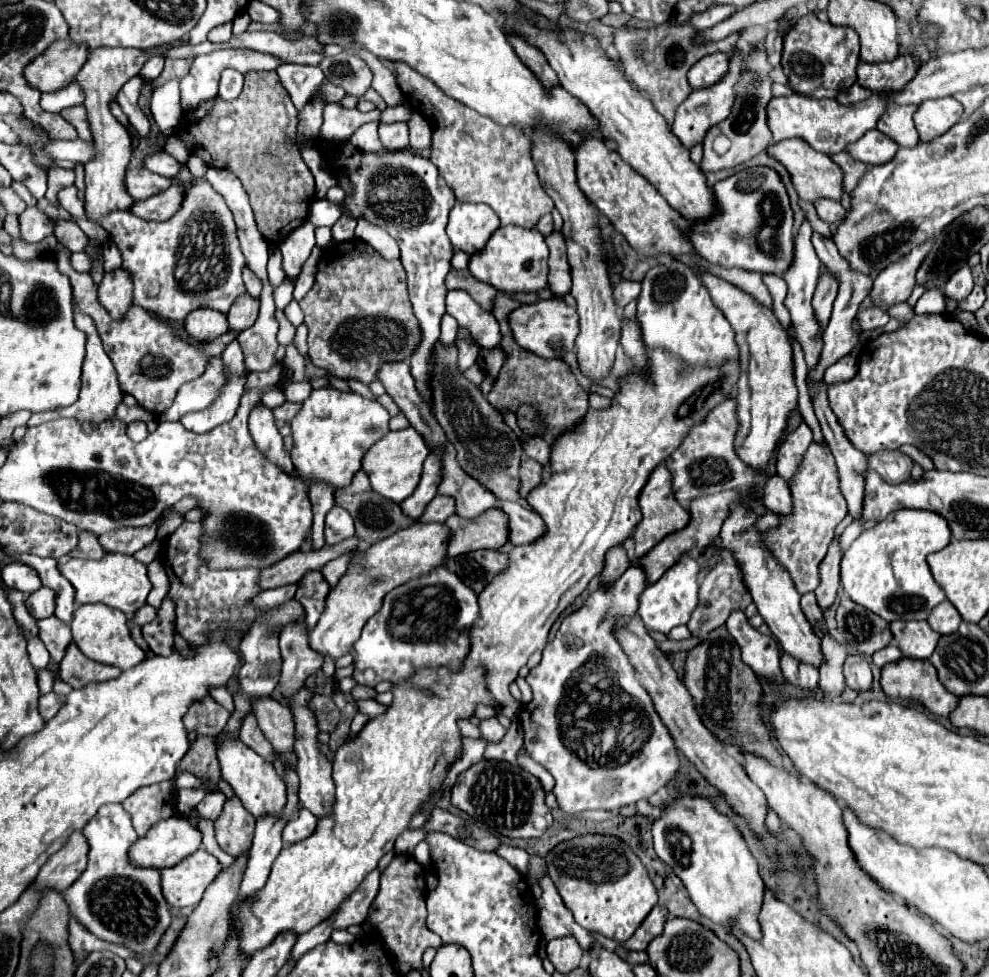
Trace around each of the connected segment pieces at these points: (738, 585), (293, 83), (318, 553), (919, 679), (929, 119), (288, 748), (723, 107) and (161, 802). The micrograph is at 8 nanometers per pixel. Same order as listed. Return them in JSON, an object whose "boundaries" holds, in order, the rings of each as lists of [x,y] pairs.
{"boundaries":[[[[725,552],[725,560],[721,564],[717,564],[703,580],[701,580],[701,588],[699,588],[699,608],[693,612],[691,620],[687,622],[687,628],[691,632],[691,636],[697,636],[699,640],[705,640],[707,634],[711,630],[715,630],[717,626],[725,624],[727,616],[731,610],[739,608],[745,610],[751,604],[751,596],[747,592],[747,588],[743,586],[743,578],[741,578],[741,570],[735,562],[735,558]]],[[[279,64],[277,74],[281,82],[285,84],[295,108],[301,112],[303,106],[309,102],[311,94],[317,90],[317,86],[323,82],[323,72],[319,72],[317,66],[301,66],[301,64]]],[[[351,536],[335,546],[325,544],[319,550],[297,550],[293,554],[289,554],[287,558],[279,560],[279,564],[273,564],[269,568],[261,570],[261,586],[263,590],[267,588],[277,588],[277,586],[287,586],[287,584],[297,584],[307,572],[311,570],[321,570],[327,562],[343,556],[343,554],[351,554],[359,548],[361,540],[357,536]]],[[[901,658],[897,662],[885,664],[881,668],[881,688],[891,698],[907,698],[907,700],[915,698],[915,700],[919,700],[935,716],[949,716],[949,712],[953,712],[959,704],[959,698],[955,694],[947,692],[947,688],[943,688],[943,684],[937,678],[937,672],[929,660]]],[[[955,98],[925,100],[913,116],[915,128],[919,132],[919,140],[929,142],[945,134],[953,124],[959,122],[961,114],[963,114],[963,106]]],[[[261,696],[253,700],[253,714],[271,746],[283,756],[293,754],[295,722],[291,710],[271,696]]],[[[729,70],[717,84],[709,86],[709,88],[701,88],[701,90],[693,90],[689,94],[689,98],[677,108],[677,114],[675,114],[675,122],[671,124],[671,132],[679,138],[679,142],[691,150],[693,146],[701,144],[707,136],[707,132],[723,122],[729,114],[731,114],[731,108],[733,108],[733,102],[735,102],[735,84],[737,84],[737,72]]],[[[167,780],[163,784],[151,784],[151,788],[139,788],[123,802],[139,836],[143,836],[153,824],[173,816],[173,794],[173,782]]]]}

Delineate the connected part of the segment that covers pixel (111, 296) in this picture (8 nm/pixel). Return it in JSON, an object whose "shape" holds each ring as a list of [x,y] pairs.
{"shape":[[[125,268],[103,274],[103,280],[99,284],[99,302],[115,318],[127,312],[127,308],[133,304],[133,282],[131,274]]]}

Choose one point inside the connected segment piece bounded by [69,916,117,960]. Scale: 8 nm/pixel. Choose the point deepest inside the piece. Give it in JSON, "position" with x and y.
{"position":[82,942]}

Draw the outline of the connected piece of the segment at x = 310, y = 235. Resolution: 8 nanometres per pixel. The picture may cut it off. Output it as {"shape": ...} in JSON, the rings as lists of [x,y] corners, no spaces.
{"shape":[[[303,222],[283,240],[283,244],[279,244],[283,256],[283,272],[285,278],[291,280],[291,284],[295,284],[297,276],[301,274],[301,268],[309,258],[313,246],[315,246],[315,226],[311,222]]]}

